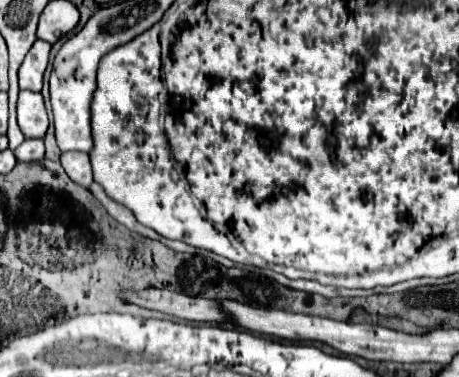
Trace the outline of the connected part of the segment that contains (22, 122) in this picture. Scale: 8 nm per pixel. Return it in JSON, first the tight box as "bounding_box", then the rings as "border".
{"bounding_box":[18,91,48,139],"border":[[[20,91],[18,95],[18,125],[26,139],[44,137],[48,129],[48,115],[44,99],[34,91]]]}

